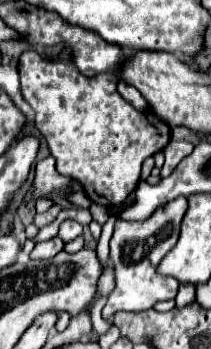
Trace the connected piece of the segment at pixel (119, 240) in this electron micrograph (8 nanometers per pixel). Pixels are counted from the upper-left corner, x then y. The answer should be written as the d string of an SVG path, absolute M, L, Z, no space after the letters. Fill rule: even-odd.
M176 198L168 202L166 206L158 208L154 216L146 222L116 222L114 236L110 240L110 260L114 264L114 276L116 276L116 288L108 296L108 302L102 310L102 318L108 320L112 314L118 310L148 310L152 308L158 300L170 300L176 298L178 286L176 278L168 278L158 274L156 266L176 246L178 234L180 234L180 222L184 218L188 200L186 198Z

